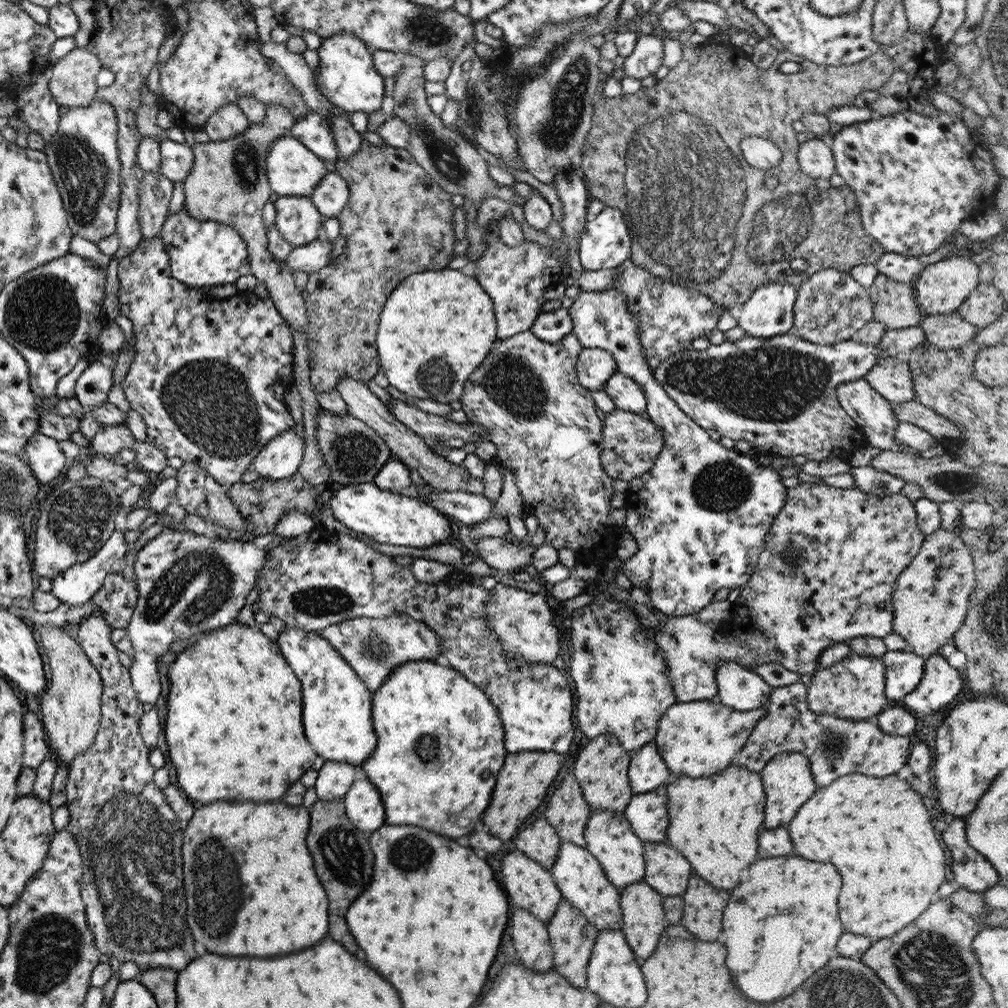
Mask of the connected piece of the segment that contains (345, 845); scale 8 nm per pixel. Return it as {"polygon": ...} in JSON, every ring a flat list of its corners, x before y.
{"polygon":[[317,798,309,809,309,832,307,832,307,850,315,860,315,876,323,886,329,898,329,936,339,942,345,950,357,952,357,944,351,938,343,914,349,904,357,898,357,894,369,884,371,880,371,864,373,856,367,846,369,833,355,828,345,817,342,799,323,800]]}

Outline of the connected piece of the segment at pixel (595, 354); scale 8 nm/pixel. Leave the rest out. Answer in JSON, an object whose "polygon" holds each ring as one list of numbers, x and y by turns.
{"polygon":[[582,348,574,367,578,383,588,391,602,390,605,381,616,372,613,357,607,351,595,348]]}

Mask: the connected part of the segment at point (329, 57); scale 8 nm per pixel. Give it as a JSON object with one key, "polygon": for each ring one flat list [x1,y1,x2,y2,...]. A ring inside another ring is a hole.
{"polygon":[[335,33,322,38,315,51,318,63,313,71,314,83,331,104,348,114,364,112,367,116,380,108,383,77,374,70,370,50,360,38,351,33]]}

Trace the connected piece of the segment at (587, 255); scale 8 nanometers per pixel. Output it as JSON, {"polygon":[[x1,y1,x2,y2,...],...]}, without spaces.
{"polygon":[[605,206,597,216,584,224,578,238,578,258,585,271,617,268,630,256,630,236,621,211]]}

